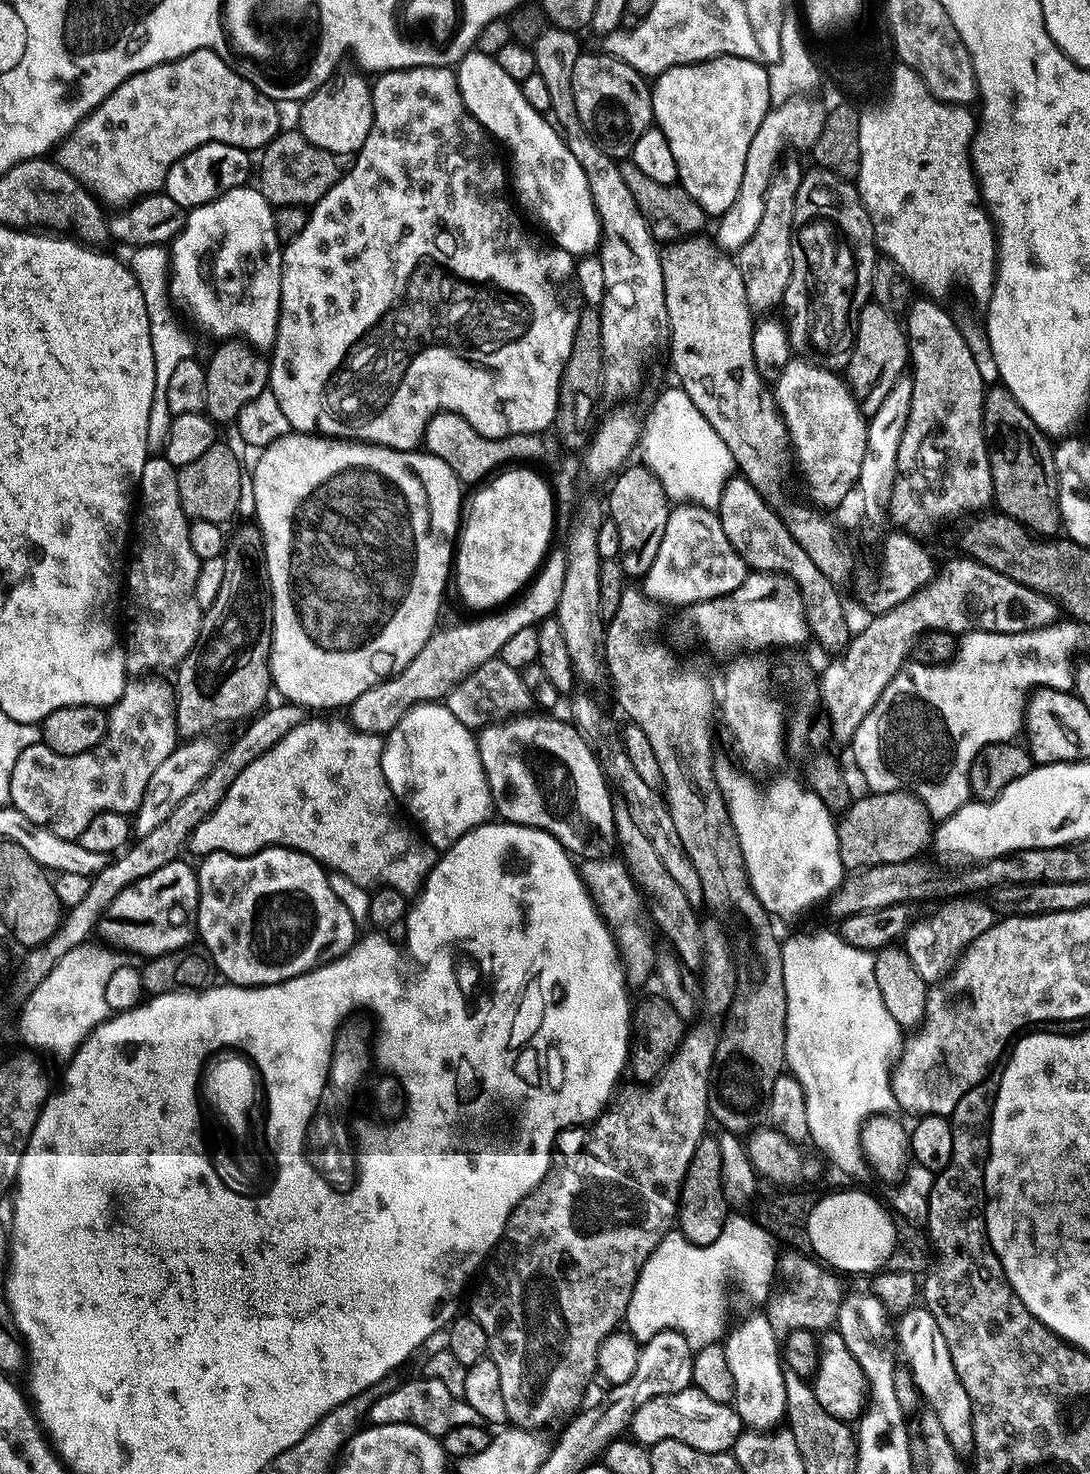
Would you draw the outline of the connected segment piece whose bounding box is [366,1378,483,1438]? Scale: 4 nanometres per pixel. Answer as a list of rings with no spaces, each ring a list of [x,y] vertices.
[[[423,1378],[410,1380],[398,1388],[388,1391],[381,1397],[378,1396],[368,1409],[366,1416],[371,1425],[412,1423],[437,1438],[442,1438],[446,1431],[452,1430],[457,1426],[483,1423],[481,1416],[476,1414],[464,1400],[454,1398],[450,1392],[446,1390],[446,1386],[443,1386],[442,1382],[433,1379],[425,1380]]]

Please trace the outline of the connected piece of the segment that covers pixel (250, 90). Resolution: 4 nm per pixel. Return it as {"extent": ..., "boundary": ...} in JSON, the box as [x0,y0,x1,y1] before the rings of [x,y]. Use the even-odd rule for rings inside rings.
{"extent":[54,50,282,206],"boundary":[[[194,50],[182,58],[169,60],[167,64],[159,64],[150,70],[142,70],[138,74],[126,78],[122,82],[122,86],[118,86],[118,90],[114,90],[109,94],[55,149],[54,160],[60,167],[66,169],[87,191],[91,192],[97,201],[105,202],[104,200],[106,200],[110,204],[120,204],[116,206],[126,206],[142,196],[159,193],[166,182],[166,174],[170,174],[170,166],[174,166],[174,162],[178,162],[178,158],[190,154],[190,150],[194,150],[198,146],[203,144],[229,144],[235,148],[245,150],[253,150],[252,148],[256,148],[255,150],[264,149],[282,131],[280,108],[281,105],[277,101],[259,92],[249,80],[239,76],[225,60],[218,58],[218,54],[214,54],[210,50]]]}

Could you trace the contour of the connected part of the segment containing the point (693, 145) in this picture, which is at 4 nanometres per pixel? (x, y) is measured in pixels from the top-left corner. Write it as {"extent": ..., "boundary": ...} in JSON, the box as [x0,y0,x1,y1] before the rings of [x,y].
{"extent":[652,56,772,218],"boundary":[[[715,56],[697,64],[675,64],[661,76],[655,77],[652,89],[652,118],[655,127],[666,134],[674,162],[678,162],[678,183],[681,188],[702,206],[709,217],[719,218],[738,198],[738,186],[742,186],[742,170],[746,170],[746,153],[762,118],[766,118],[772,104],[768,68],[765,65],[738,58],[737,56]]]}

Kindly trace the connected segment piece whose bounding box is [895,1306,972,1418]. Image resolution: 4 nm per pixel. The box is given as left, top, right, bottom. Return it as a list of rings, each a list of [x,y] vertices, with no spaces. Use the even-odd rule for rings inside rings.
[[[913,1306],[908,1311],[899,1313],[895,1334],[899,1355],[903,1363],[904,1360],[908,1363],[906,1368],[912,1375],[912,1383],[919,1397],[928,1402],[929,1411],[941,1418],[971,1417],[970,1394],[966,1394],[966,1386],[962,1386],[962,1378],[958,1378],[958,1370],[954,1370],[950,1350],[946,1350],[946,1338],[942,1338],[942,1330],[938,1330],[934,1314],[930,1314],[930,1310],[923,1306]]]

